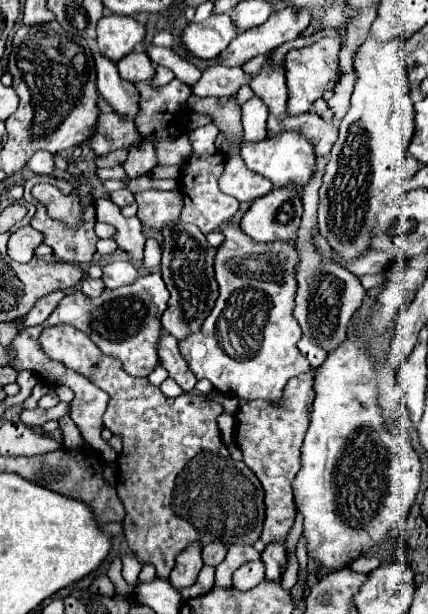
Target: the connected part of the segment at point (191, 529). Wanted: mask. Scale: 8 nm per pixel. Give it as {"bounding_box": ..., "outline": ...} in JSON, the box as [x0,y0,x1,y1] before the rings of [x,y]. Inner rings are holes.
{"bounding_box":[41,324,265,578],"outline":[[[61,324],[45,328],[41,334],[41,346],[45,354],[53,360],[63,363],[75,372],[83,374],[95,386],[109,394],[109,404],[103,414],[103,424],[123,442],[123,458],[119,460],[119,484],[117,492],[125,504],[125,538],[131,552],[145,564],[153,564],[159,578],[169,578],[175,556],[183,552],[189,544],[199,542],[207,546],[209,542],[223,540],[223,544],[253,544],[263,530],[265,516],[265,500],[263,486],[257,476],[241,462],[235,462],[227,452],[227,446],[221,442],[217,416],[223,406],[219,402],[211,402],[203,394],[185,392],[177,398],[165,398],[163,392],[153,386],[147,378],[129,376],[119,360],[99,352],[99,348],[91,339],[71,325]]]}

